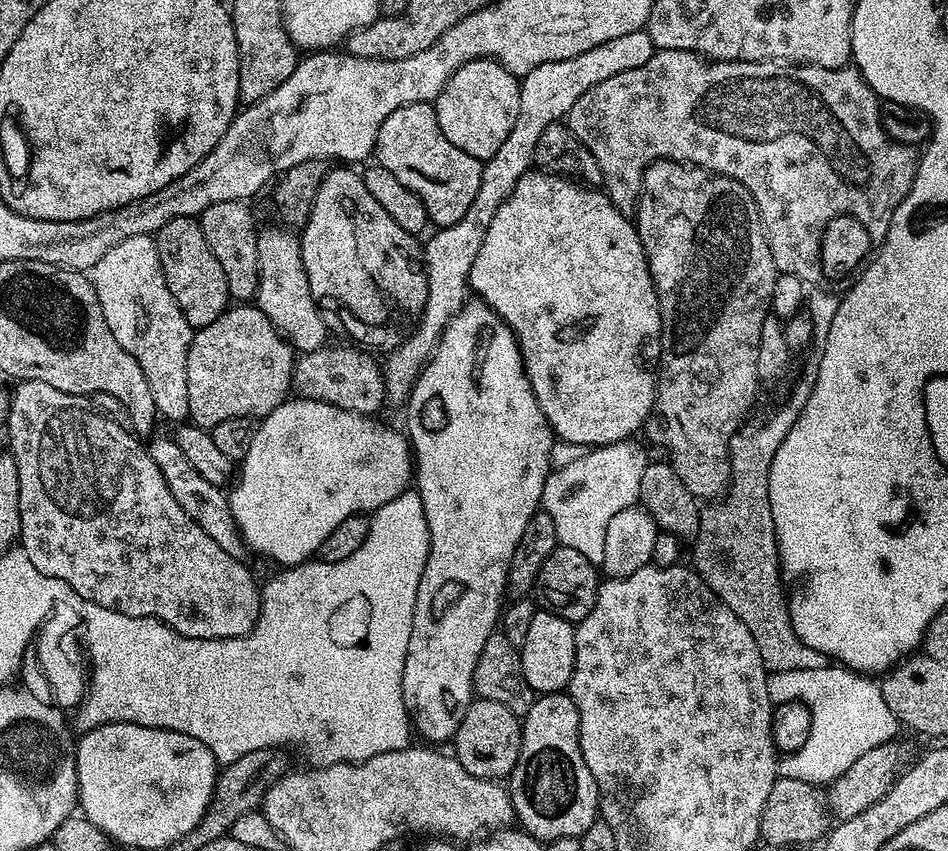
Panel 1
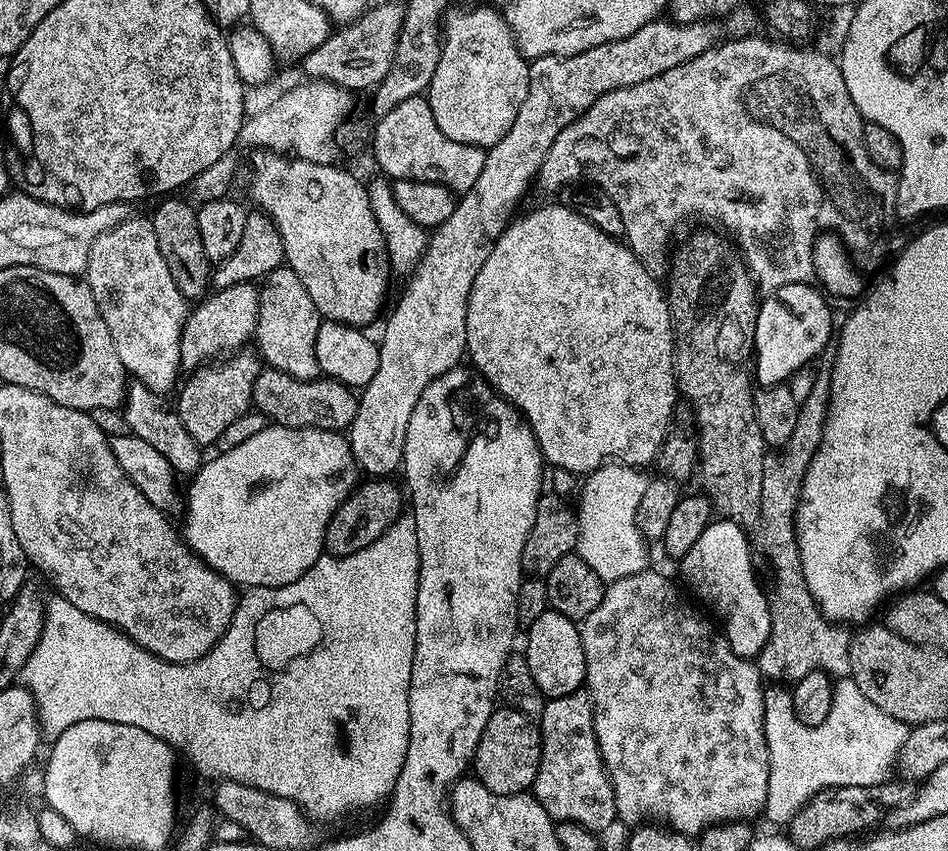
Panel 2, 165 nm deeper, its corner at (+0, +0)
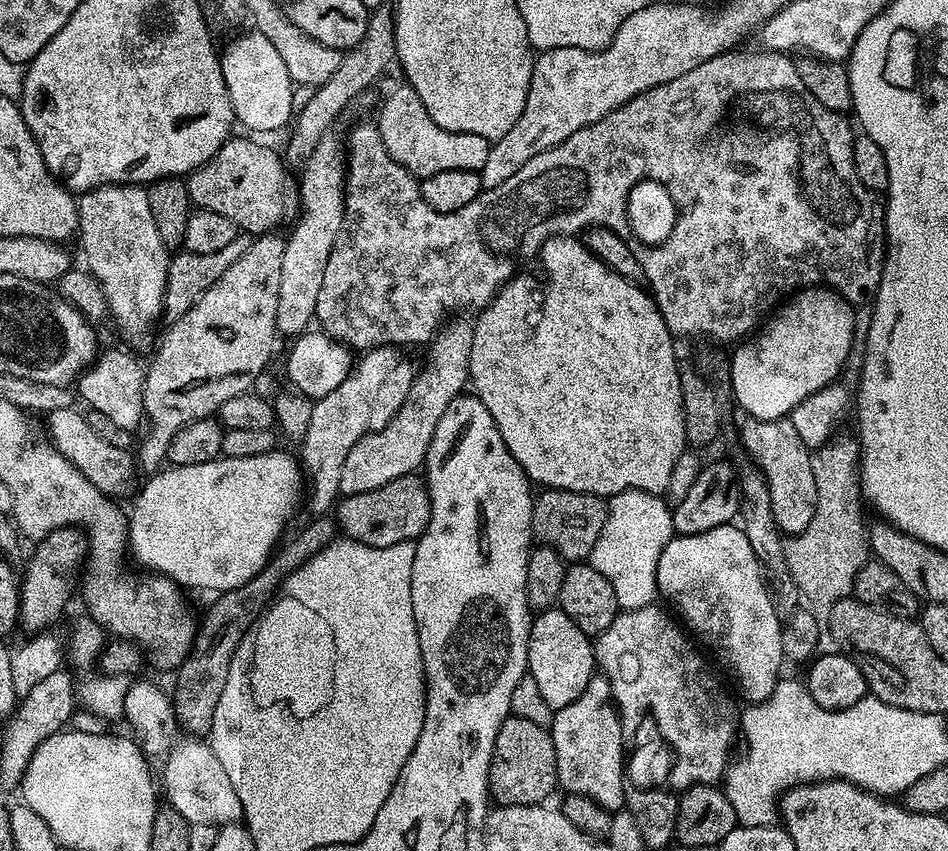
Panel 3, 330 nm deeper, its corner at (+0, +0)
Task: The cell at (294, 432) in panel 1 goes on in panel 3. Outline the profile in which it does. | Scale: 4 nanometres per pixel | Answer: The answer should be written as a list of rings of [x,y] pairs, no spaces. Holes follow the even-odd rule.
[[[273,450],[266,454],[260,454],[254,458],[230,458],[224,456],[210,462],[202,462],[202,466],[168,466],[163,470],[147,477],[144,489],[136,496],[136,505],[128,516],[128,547],[130,556],[152,574],[169,576],[174,583],[179,584],[181,589],[188,588],[209,588],[212,594],[229,592],[232,588],[242,586],[242,582],[250,582],[254,574],[258,574],[268,563],[277,547],[276,539],[284,532],[284,527],[288,524],[288,519],[292,516],[292,511],[296,508],[296,503],[300,500],[300,480],[302,484],[302,468],[295,455],[287,456],[281,450]]]

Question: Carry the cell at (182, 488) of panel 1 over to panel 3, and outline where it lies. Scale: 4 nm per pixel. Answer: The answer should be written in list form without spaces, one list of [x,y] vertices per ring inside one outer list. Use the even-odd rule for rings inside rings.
[[[71,407],[47,413],[47,439],[86,479],[94,482],[94,486],[98,486],[101,492],[113,494],[112,492],[126,487],[132,480],[133,457],[131,455],[128,457],[129,453],[125,449],[110,446],[110,442],[98,438],[98,434],[88,425],[87,415],[83,411],[81,413],[76,411],[75,407]]]

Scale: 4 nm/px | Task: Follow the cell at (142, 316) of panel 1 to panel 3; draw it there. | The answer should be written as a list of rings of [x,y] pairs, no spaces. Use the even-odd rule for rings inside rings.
[[[104,184],[101,188],[91,188],[88,192],[81,192],[78,196],[78,211],[80,213],[80,227],[78,229],[78,241],[84,247],[84,260],[87,271],[91,272],[94,279],[100,284],[102,294],[108,303],[110,320],[113,320],[128,336],[140,336],[152,328],[156,319],[161,319],[164,311],[164,291],[166,290],[166,278],[168,277],[169,249],[165,248],[162,238],[158,238],[158,226],[154,226],[154,218],[150,215],[150,202],[148,193],[143,187],[135,184]]]

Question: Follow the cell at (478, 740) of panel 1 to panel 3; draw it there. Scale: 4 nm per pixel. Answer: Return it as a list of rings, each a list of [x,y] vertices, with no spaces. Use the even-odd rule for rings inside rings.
[[[510,714],[498,730],[498,738],[494,738],[494,754],[488,771],[491,799],[500,806],[544,804],[547,796],[557,788],[556,755],[551,731]]]

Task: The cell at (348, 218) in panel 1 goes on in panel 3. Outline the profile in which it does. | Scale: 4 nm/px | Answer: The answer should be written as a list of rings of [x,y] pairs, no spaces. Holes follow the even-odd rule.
[[[229,138],[207,164],[187,177],[188,197],[196,208],[214,210],[236,224],[241,233],[253,237],[279,229],[284,216],[295,217],[300,202],[297,177],[291,176],[285,157],[264,144]]]

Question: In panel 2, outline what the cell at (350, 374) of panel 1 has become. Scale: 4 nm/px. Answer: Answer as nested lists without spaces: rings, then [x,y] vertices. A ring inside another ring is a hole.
[[[265,367],[254,382],[252,402],[255,411],[268,417],[272,424],[287,428],[325,428],[331,432],[347,430],[360,405],[357,393],[342,382],[327,378],[299,380],[269,367]]]

